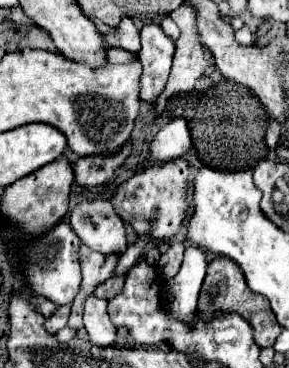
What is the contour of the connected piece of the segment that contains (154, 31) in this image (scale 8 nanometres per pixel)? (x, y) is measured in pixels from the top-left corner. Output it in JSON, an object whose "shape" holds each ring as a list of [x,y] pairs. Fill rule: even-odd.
{"shape":[[[149,23],[141,31],[139,61],[143,63],[143,87],[141,99],[155,103],[165,89],[173,59],[173,41],[161,31],[159,25]]]}

